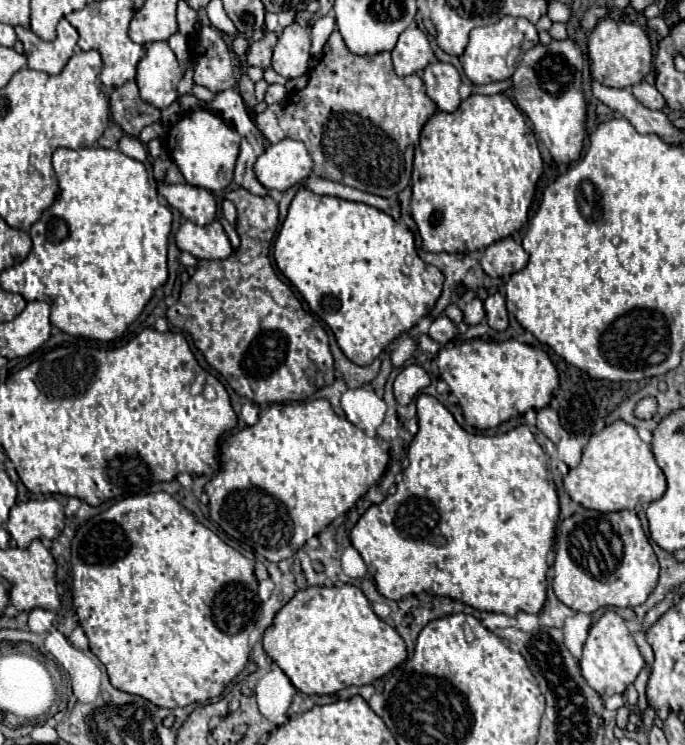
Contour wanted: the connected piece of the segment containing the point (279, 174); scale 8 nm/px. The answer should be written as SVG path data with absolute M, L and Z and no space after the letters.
M284 138L268 144L264 154L254 164L256 178L270 190L288 190L300 184L312 172L312 156L300 140Z

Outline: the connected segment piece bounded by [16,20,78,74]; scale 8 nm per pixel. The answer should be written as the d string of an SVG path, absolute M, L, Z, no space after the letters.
M60 20L58 36L52 42L38 38L32 30L26 28L16 28L16 34L18 40L24 44L24 56L28 60L28 68L42 70L48 74L58 74L66 66L78 42L78 32L76 28L72 28L68 20Z

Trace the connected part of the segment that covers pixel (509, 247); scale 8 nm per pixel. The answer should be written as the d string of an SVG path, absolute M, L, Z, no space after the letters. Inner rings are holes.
M504 238L482 252L480 264L490 278L504 278L522 270L524 264L528 264L528 254L512 238Z

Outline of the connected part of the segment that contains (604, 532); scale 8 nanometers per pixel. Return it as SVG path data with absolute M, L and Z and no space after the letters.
M580 508L560 526L552 588L574 612L592 614L602 606L640 606L658 582L658 560L636 512L596 512Z

